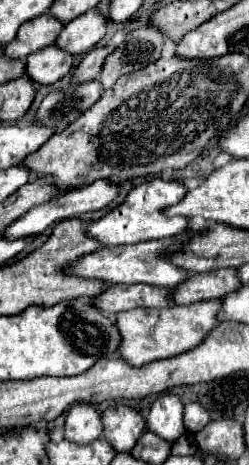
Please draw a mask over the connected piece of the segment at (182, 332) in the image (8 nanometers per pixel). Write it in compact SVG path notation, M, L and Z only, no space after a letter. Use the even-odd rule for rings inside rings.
M218 299L216 301L200 301L186 307L164 307L164 309L134 309L134 311L122 311L116 315L116 327L122 337L118 345L120 357L132 365L142 367L150 361L166 359L180 355L182 351L196 347L202 343L202 339L212 331L216 325L214 311L218 311Z

